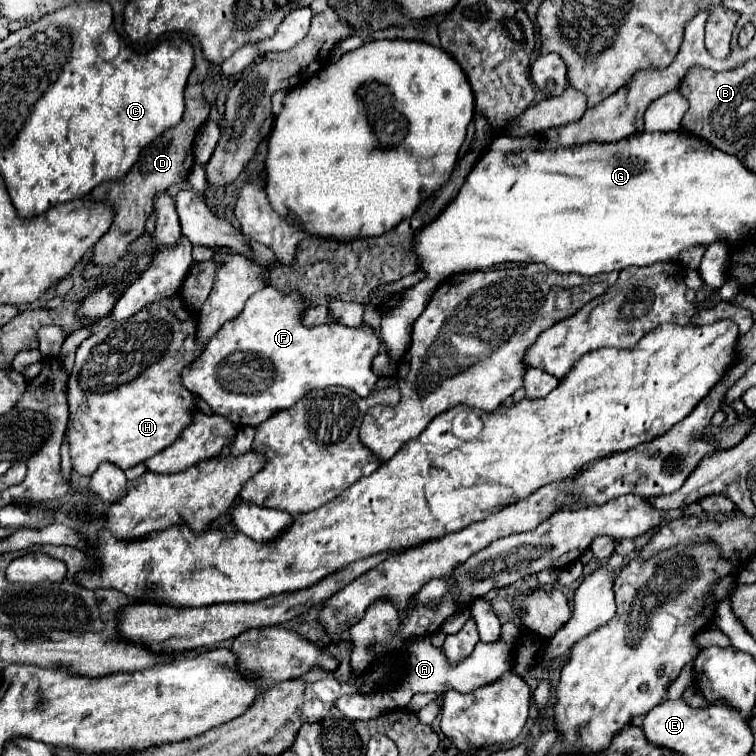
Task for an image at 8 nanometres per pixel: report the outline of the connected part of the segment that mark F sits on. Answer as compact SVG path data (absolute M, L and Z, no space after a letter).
M272 287L256 291L244 305L244 311L226 321L220 331L210 339L204 353L192 363L192 369L184 369L182 383L192 395L204 399L216 415L232 419L234 425L256 427L280 409L292 407L300 397L312 389L324 389L332 385L342 385L356 391L360 397L370 395L376 375L372 373L372 359L378 355L380 341L372 327L362 325L360 329L350 329L344 325L318 325L304 327L300 323L304 303L296 291L282 293Z

